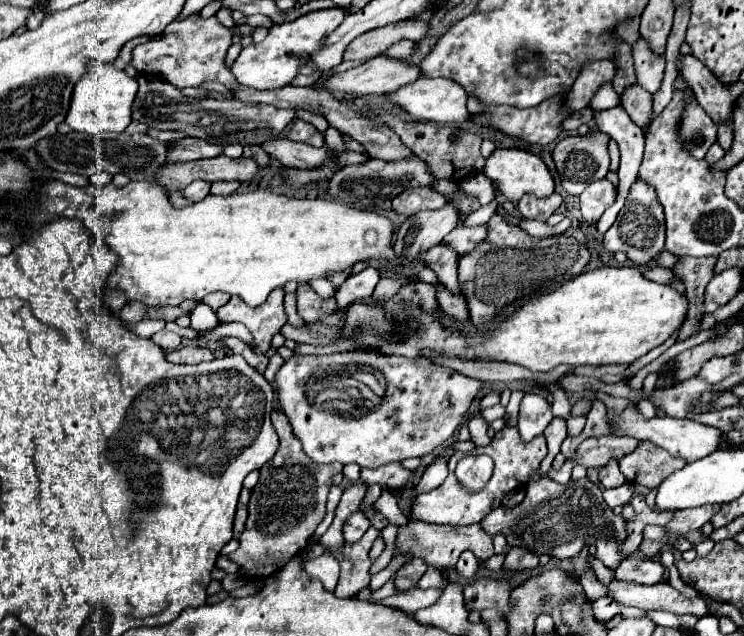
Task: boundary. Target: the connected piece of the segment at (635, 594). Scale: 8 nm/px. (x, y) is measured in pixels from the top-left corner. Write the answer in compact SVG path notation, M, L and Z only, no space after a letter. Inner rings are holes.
M613 581L609 585L609 591L611 591L611 597L617 599L619 603L633 605L639 609L661 609L661 611L671 611L677 615L693 613L695 617L711 615L711 607L703 599L703 595L695 595L693 599L689 599L665 581L659 585L651 585L651 587L635 585L627 581L625 583Z

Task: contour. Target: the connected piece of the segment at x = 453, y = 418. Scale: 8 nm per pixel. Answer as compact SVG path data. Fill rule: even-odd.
M331 353L331 355L293 355L289 361L285 361L285 365L277 371L275 375L275 381L277 381L277 393L279 393L279 403L283 407L283 413L289 417L289 423L297 435L297 439L303 443L303 451L311 457L313 463L333 463L333 461L339 461L343 465L347 463L357 463L359 467L369 467L369 469L375 469L375 467L381 467L385 463L393 463L393 461L403 461L403 459L409 459L409 457L423 457L427 453L433 453L437 447L441 447L451 435L453 431L459 427L459 423L463 421L463 415L467 413L469 405L473 399L479 397L479 391L483 389L483 381L477 381L477 379L471 379L471 377L465 377L449 367L443 367L443 365L435 365L433 361L427 361L427 359L407 359L407 357L397 357L397 355L379 355L379 353ZM341 365L367 365L367 367L373 367L377 369L383 377L387 377L387 393L385 397L381 399L379 405L375 405L373 409L367 411L367 407L363 407L365 411L363 413L353 413L351 407L347 403L351 401L345 401L341 399L341 389L337 389L339 385L335 383L333 387L329 385L327 389L323 389L323 369L339 369Z

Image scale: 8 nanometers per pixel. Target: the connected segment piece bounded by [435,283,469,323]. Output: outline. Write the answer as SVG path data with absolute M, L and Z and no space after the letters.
M437 283L437 301L439 301L439 307L449 315L453 317L457 323L465 323L469 321L469 313L467 313L467 305L465 305L465 297L461 293L451 293L445 285Z

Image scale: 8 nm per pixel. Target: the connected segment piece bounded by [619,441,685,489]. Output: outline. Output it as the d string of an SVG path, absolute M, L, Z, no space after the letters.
M643 441L635 451L627 453L619 465L629 483L639 483L647 489L655 489L655 479L665 479L675 469L681 469L685 459L671 457L665 449Z

